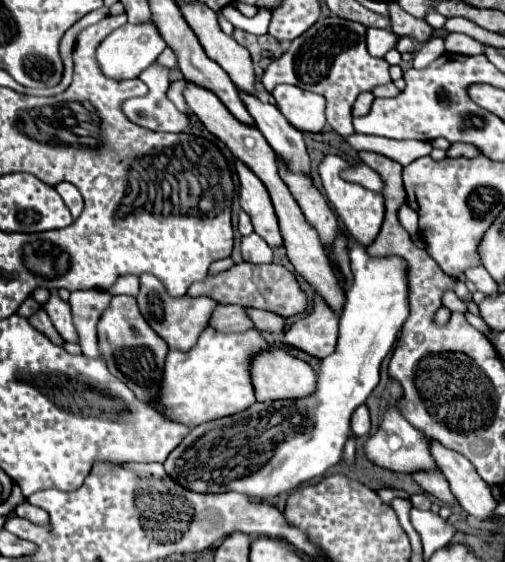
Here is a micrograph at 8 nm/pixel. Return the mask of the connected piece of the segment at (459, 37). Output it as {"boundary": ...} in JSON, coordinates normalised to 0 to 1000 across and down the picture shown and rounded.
{"boundary":[[[889,60],[881,68],[885,93],[897,96],[921,96],[921,100],[941,100],[941,96],[960,96],[960,78],[925,64],[925,60]]]}

